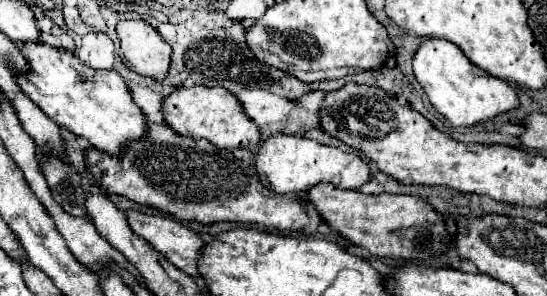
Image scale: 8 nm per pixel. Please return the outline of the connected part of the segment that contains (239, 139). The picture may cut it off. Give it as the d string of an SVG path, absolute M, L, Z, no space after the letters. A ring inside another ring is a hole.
M180 87L162 101L162 115L168 127L192 139L208 139L220 149L250 147L260 143L260 131L254 121L242 111L234 93L224 87Z

